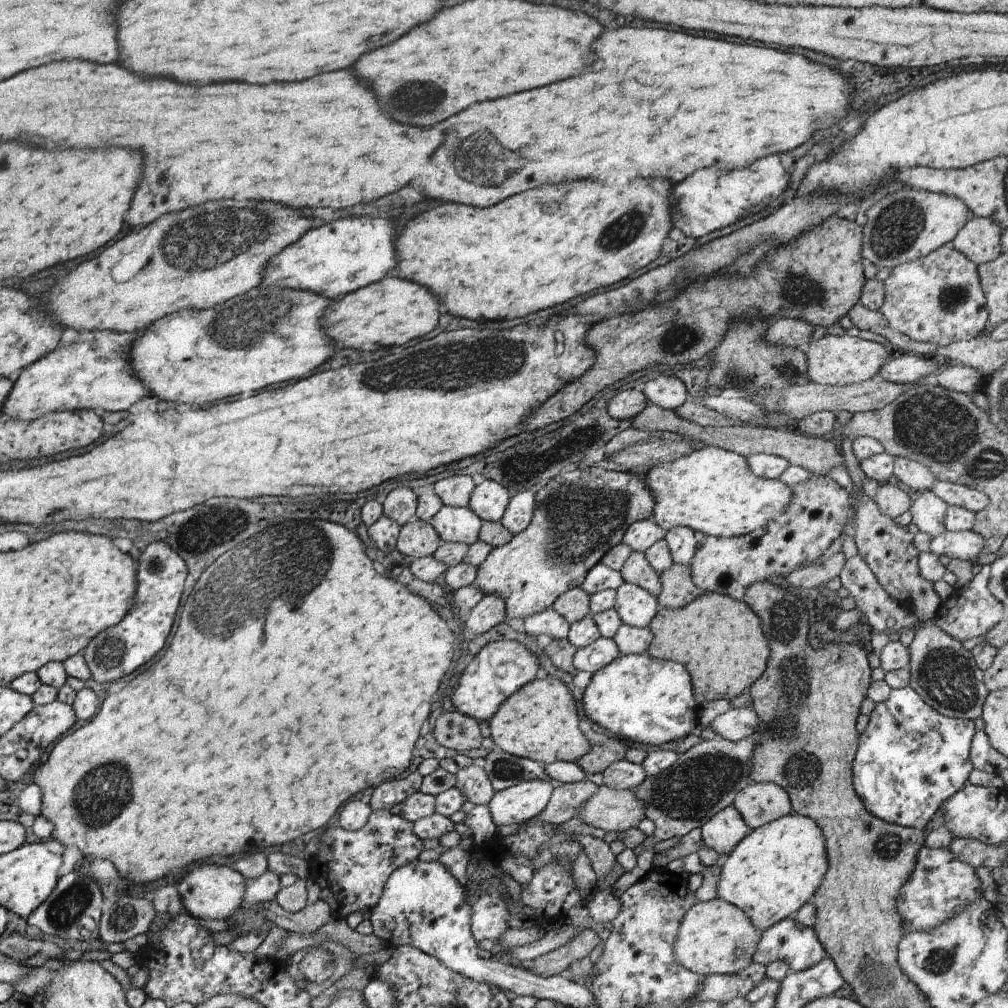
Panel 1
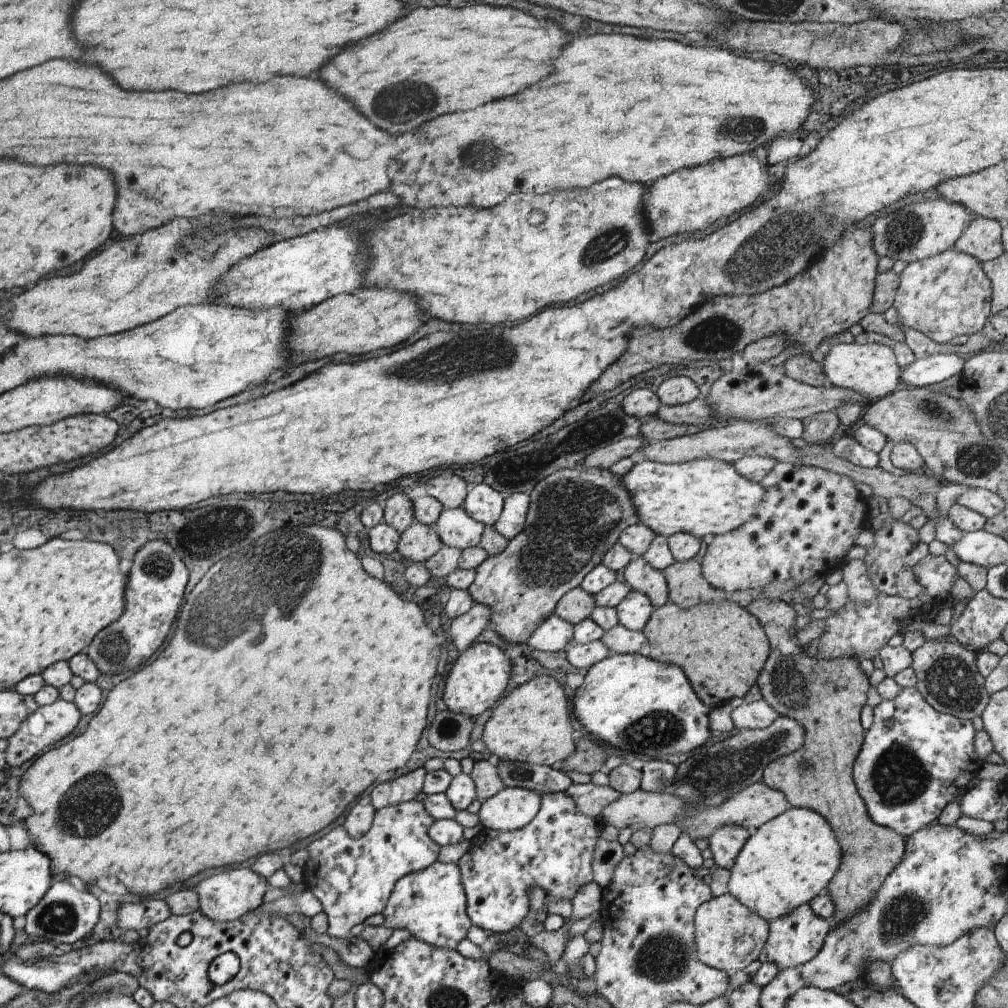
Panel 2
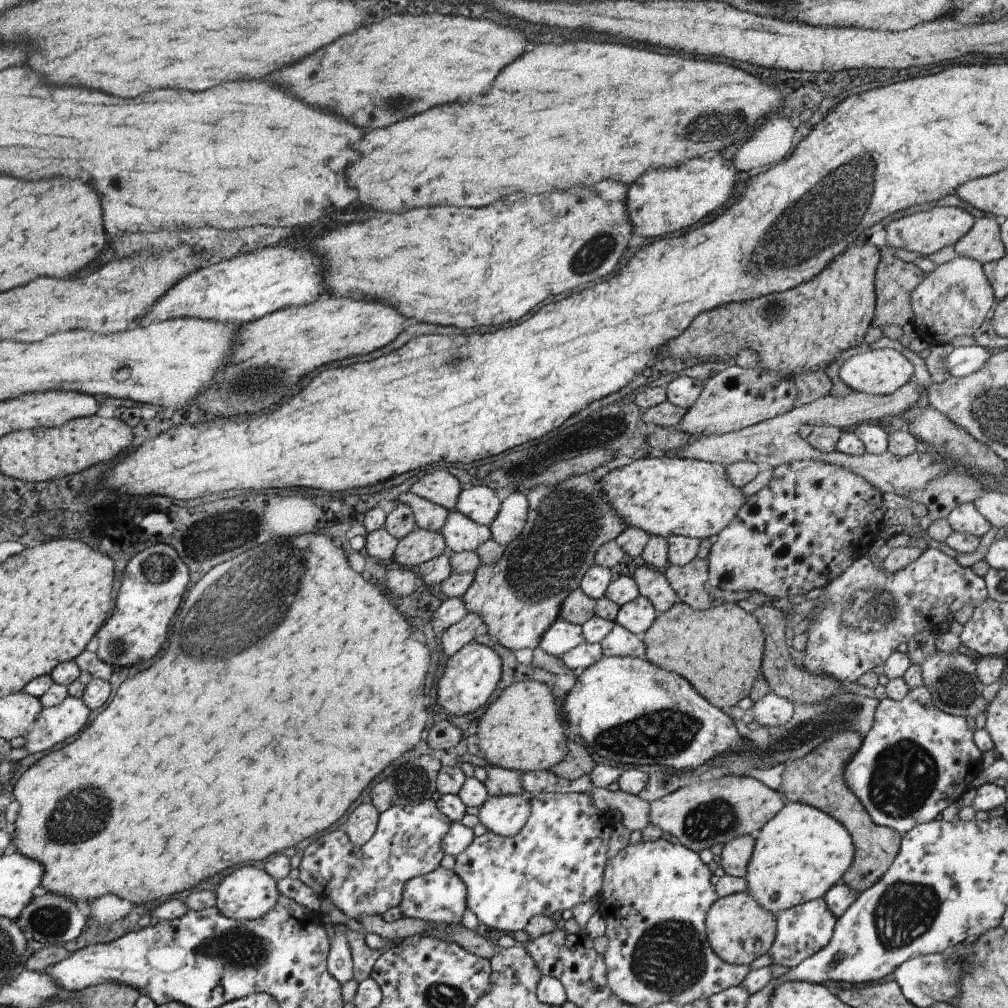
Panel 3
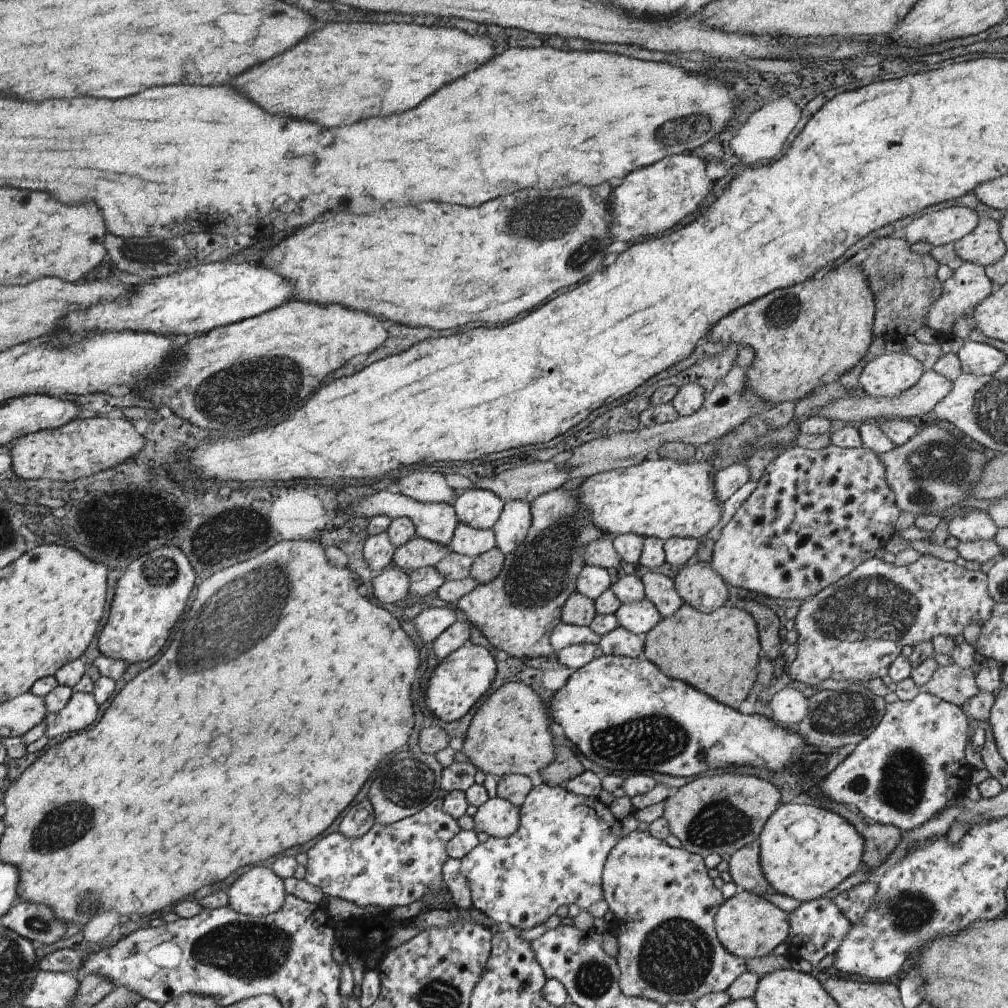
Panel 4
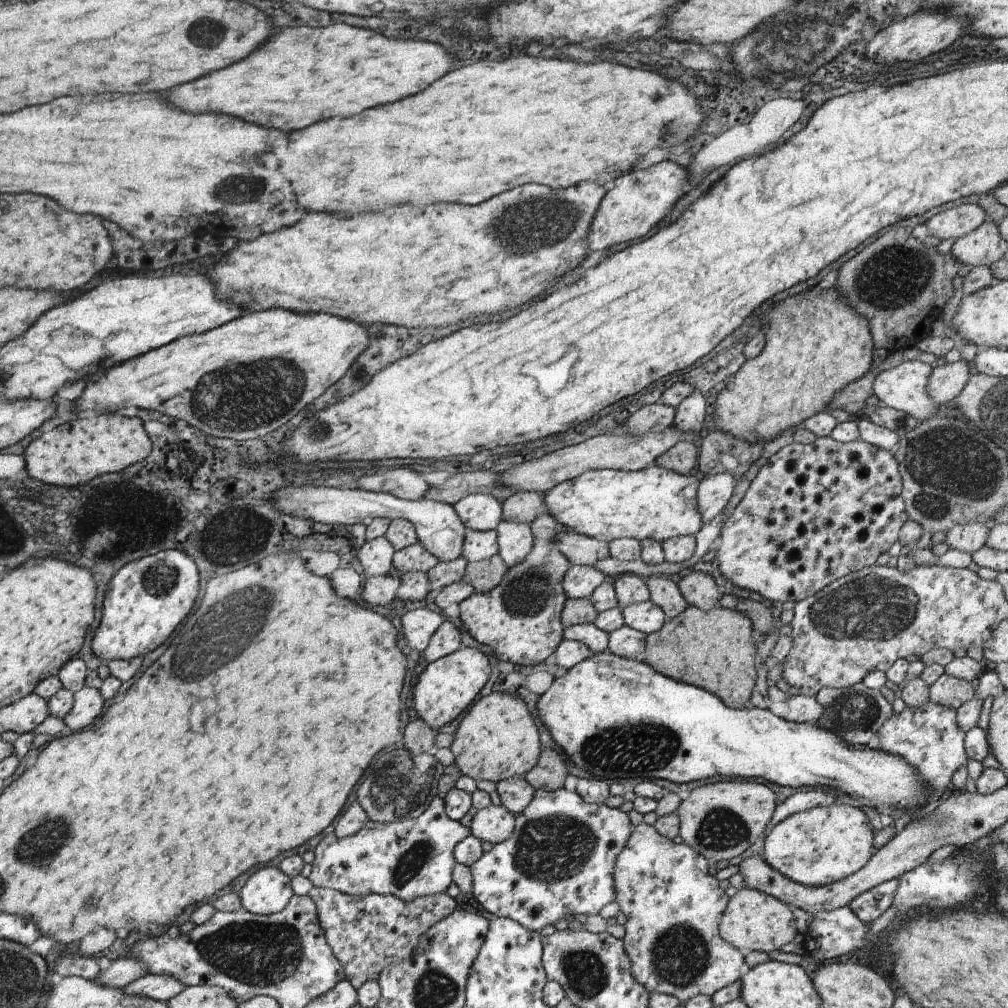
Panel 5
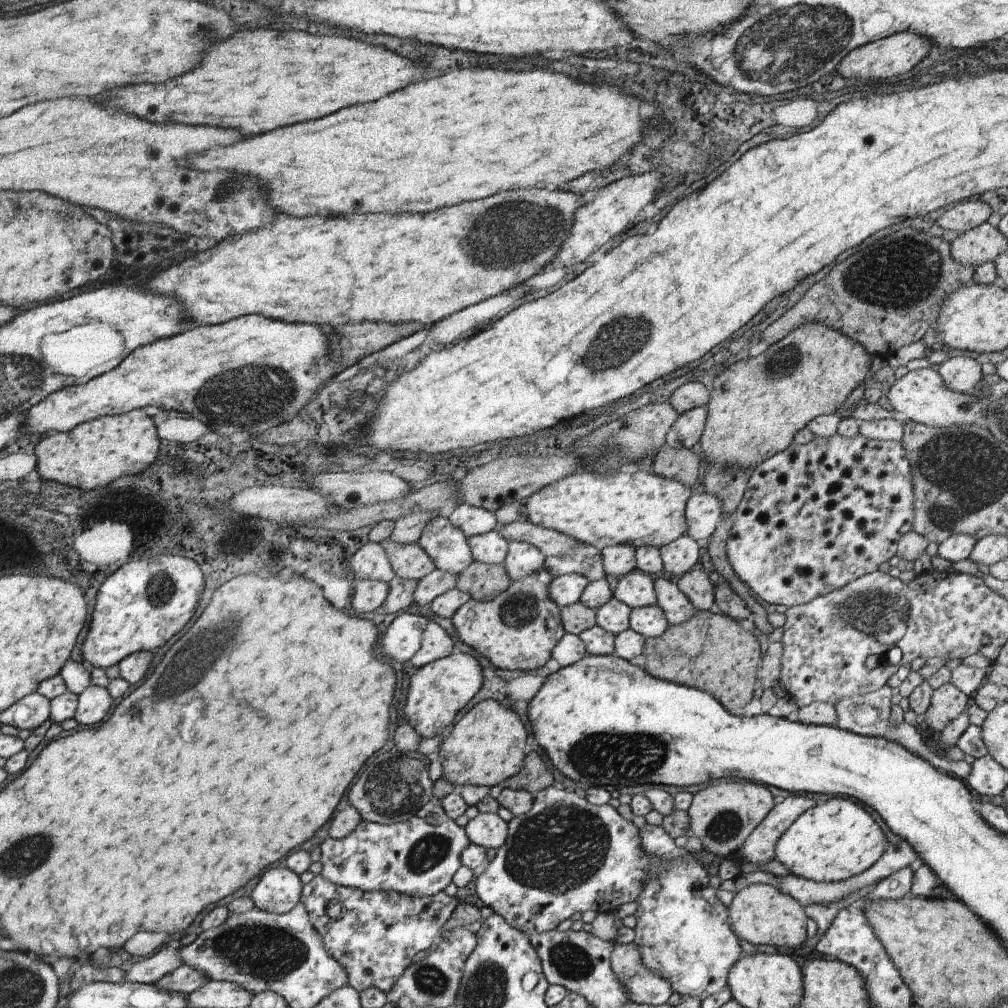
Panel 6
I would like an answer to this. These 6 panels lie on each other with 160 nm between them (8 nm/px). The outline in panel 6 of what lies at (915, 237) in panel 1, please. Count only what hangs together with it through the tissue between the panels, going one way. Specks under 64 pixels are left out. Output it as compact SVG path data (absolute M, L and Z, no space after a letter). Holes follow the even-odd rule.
M963 199L957 201L949 210L945 210L936 219L935 224L945 231L955 231L960 234L985 222L989 218L990 210L981 200Z

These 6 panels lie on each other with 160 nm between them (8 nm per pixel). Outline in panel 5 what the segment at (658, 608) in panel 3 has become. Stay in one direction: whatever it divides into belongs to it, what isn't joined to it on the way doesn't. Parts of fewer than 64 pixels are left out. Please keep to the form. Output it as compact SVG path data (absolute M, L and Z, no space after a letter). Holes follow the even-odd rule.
M650 576L645 579L645 584L649 595L648 600L663 611L665 620L675 618L688 605L678 591L677 585L669 578Z

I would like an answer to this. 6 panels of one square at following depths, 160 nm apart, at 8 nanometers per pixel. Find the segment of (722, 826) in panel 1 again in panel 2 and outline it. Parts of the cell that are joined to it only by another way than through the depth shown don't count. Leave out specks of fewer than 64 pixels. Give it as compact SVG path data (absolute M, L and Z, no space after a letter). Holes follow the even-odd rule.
M726 825L708 837L715 866L729 871L748 836L743 827Z

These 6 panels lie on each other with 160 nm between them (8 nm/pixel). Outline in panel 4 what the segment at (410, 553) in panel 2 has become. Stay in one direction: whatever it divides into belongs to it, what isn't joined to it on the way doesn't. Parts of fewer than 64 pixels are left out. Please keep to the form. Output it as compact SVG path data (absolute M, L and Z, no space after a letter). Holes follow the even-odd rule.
M413 536L405 544L395 547L392 562L410 573L419 567L434 567L448 552L445 545Z

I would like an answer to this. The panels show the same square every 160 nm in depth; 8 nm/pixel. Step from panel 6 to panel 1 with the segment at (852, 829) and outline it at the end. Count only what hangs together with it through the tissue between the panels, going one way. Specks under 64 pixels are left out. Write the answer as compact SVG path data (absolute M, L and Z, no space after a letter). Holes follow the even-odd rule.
M792 812L754 828L734 846L720 868L716 896L740 908L756 930L764 931L811 900L827 867L821 829L812 818Z

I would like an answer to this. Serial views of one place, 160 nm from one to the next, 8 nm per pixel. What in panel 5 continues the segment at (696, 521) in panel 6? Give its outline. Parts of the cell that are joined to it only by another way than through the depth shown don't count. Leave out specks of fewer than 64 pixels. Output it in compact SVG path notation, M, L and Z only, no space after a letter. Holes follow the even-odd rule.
M717 473L700 478L695 498L697 512L701 515L701 527L723 512L737 480L729 473Z

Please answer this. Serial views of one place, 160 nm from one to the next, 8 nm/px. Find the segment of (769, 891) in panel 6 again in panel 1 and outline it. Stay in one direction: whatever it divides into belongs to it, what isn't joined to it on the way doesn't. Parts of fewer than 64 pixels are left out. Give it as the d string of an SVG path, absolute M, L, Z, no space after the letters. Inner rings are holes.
M716 896L708 901L699 901L685 911L674 938L674 959L682 967L704 977L730 975L752 961L761 935L762 931L756 930L740 908Z

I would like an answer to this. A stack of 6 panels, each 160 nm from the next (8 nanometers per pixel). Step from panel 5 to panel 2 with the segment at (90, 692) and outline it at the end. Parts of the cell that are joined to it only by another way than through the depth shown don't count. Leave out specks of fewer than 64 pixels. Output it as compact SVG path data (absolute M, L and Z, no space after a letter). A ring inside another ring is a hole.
M58 698L55 702L48 705L40 705L35 711L29 715L20 727L16 730L15 734L7 739L7 748L5 753L5 764L9 766L19 766L23 762L27 762L29 758L37 756L39 752L43 752L51 742L57 742L61 738L65 738L79 722L79 709L76 707L74 701L66 701Z

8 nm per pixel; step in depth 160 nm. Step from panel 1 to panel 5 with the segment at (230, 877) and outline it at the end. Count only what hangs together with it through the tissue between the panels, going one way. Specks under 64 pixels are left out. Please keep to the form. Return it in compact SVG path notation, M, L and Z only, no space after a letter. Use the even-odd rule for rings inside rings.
M277 867L259 868L237 894L247 912L270 915L283 910L292 898L291 878Z

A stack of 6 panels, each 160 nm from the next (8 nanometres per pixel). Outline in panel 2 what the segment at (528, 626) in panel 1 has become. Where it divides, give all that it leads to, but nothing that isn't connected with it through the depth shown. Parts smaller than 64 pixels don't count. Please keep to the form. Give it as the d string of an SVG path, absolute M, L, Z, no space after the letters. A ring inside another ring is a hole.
M554 612L539 623L536 630L529 635L525 644L530 650L541 652L563 651L565 644L572 638L573 625L559 618Z

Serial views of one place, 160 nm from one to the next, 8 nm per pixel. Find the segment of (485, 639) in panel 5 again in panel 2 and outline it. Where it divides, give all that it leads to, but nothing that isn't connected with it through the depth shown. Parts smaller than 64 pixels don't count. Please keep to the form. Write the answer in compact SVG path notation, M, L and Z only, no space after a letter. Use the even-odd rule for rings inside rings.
M575 467L557 470L539 480L528 495L527 520L522 532L509 539L499 554L488 556L476 566L473 582L466 588L474 603L491 610L490 621L495 626L494 631L512 645L525 644L539 623L553 614L559 600L580 586L584 576L600 563L628 526L639 522L623 480L607 469Z

